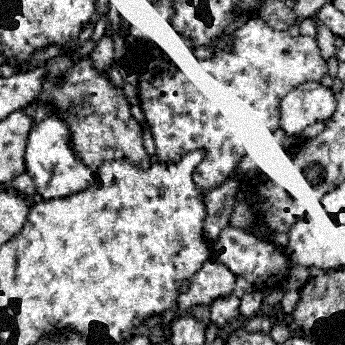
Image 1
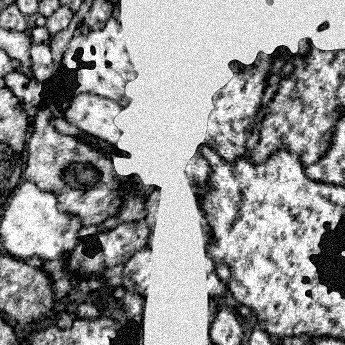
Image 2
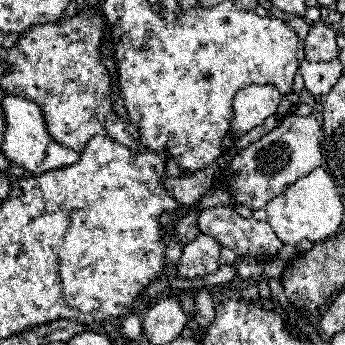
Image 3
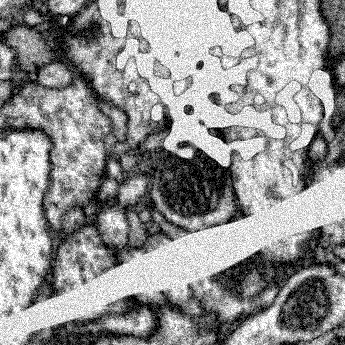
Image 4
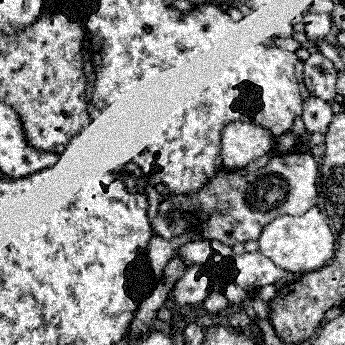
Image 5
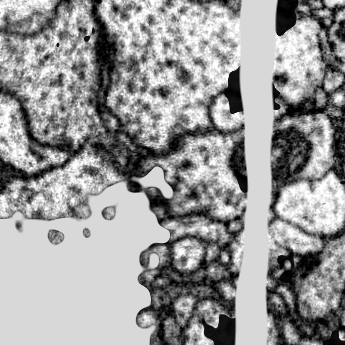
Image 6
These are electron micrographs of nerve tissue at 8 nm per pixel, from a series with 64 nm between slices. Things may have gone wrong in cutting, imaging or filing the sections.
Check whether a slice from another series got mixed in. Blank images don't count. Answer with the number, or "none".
4

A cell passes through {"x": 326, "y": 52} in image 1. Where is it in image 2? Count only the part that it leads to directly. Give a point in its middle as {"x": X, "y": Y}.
{"x": 58, "y": 45}

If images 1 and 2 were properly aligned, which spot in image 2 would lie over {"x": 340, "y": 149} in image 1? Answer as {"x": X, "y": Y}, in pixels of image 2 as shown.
{"x": 44, "y": 153}

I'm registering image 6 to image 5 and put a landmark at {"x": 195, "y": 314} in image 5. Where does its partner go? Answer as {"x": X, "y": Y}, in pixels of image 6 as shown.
{"x": 187, "y": 286}

